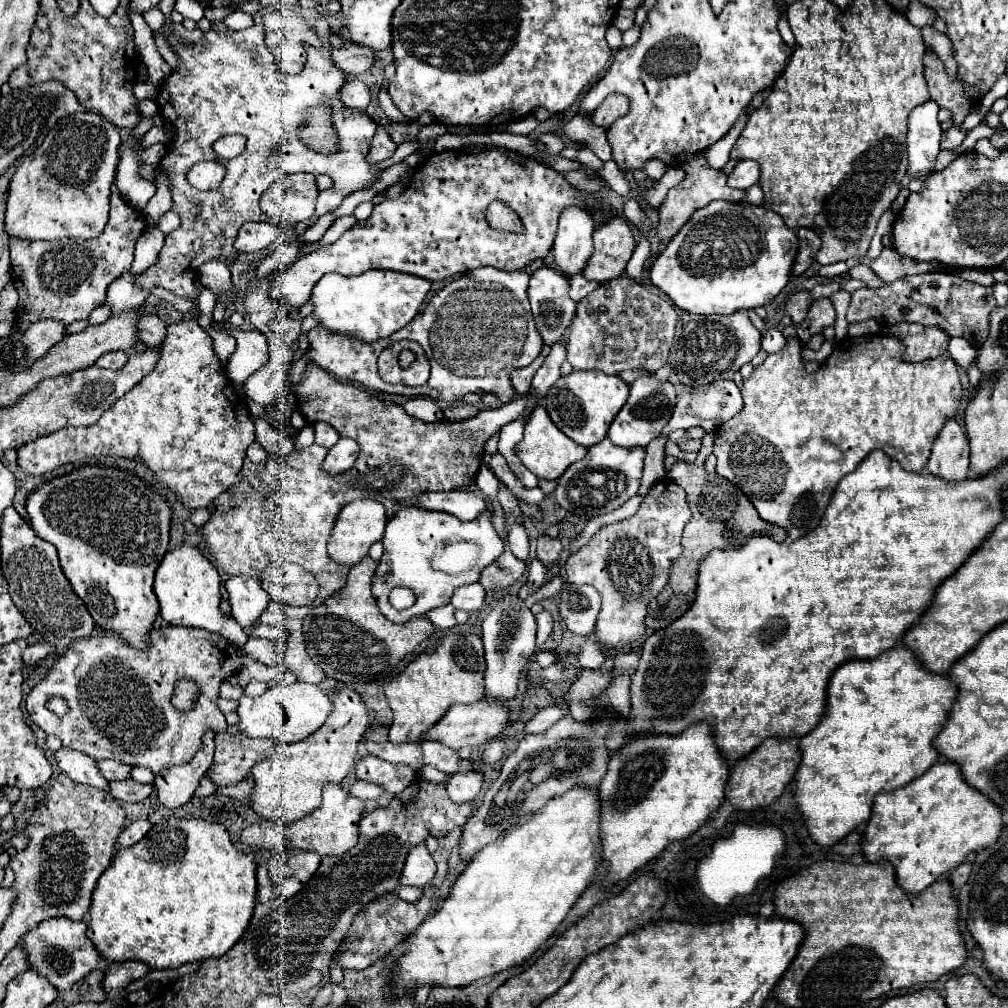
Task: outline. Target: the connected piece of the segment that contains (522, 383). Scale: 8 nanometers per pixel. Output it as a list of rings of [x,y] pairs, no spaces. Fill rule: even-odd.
[[[543,347],[541,353],[539,353],[539,357],[537,357],[531,365],[527,365],[525,369],[515,369],[515,371],[511,371],[511,383],[513,383],[513,389],[515,389],[517,395],[525,395],[525,393],[529,391],[529,383],[531,383],[535,371],[541,367],[541,363],[545,361],[545,357],[549,355],[549,349],[551,349],[551,347]]]

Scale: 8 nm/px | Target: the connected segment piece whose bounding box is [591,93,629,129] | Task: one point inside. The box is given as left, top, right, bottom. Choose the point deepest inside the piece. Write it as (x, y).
(614, 106)

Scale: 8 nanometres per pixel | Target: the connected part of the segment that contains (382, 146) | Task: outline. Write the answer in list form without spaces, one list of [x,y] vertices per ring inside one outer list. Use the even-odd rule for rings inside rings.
[[[377,127],[375,135],[373,135],[373,141],[371,141],[371,147],[369,147],[369,161],[371,163],[379,163],[379,161],[385,161],[389,157],[393,157],[397,145],[391,141],[391,137],[387,135],[387,131],[383,127]]]

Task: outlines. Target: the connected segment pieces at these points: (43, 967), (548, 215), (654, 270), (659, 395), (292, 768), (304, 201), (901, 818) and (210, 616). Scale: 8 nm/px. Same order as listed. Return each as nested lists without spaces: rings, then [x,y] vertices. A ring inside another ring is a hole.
[[[53,917],[53,919],[43,921],[37,929],[29,931],[21,939],[21,945],[29,955],[31,967],[45,973],[47,979],[59,991],[65,991],[65,989],[71,989],[71,985],[75,981],[89,975],[99,963],[99,953],[93,947],[93,943],[87,939],[85,931],[87,931],[85,921],[73,921],[73,919],[67,919],[67,917]]]
[[[463,149],[435,153],[431,157],[425,157],[419,165],[413,167],[409,185],[405,187],[399,199],[393,199],[393,201],[385,199],[383,203],[375,205],[371,217],[367,217],[365,221],[357,221],[351,229],[347,229],[337,239],[337,243],[329,247],[321,247],[297,259],[291,267],[275,275],[271,297],[281,299],[287,305],[299,309],[303,303],[309,301],[309,295],[315,283],[325,273],[339,273],[339,275],[349,277],[349,275],[361,275],[369,269],[389,269],[389,271],[417,275],[427,281],[443,281],[443,279],[463,275],[471,269],[485,267],[485,265],[491,265],[503,271],[525,269],[527,263],[547,257],[549,249],[553,247],[559,215],[567,207],[583,207],[585,211],[599,211],[601,205],[603,205],[601,199],[581,195],[575,187],[571,187],[565,181],[561,173],[521,153],[513,153],[507,149],[485,149],[479,155],[467,153]],[[493,201],[503,201],[511,211],[517,213],[523,225],[521,233],[505,233],[505,231],[489,227],[489,223],[485,221],[485,211],[489,203]]]
[[[713,201],[697,209],[679,233],[665,245],[651,267],[651,283],[661,289],[675,307],[693,315],[731,315],[739,309],[755,309],[773,301],[789,283],[793,257],[797,255],[797,235],[787,229],[773,211],[749,203]]]
[[[655,375],[639,377],[631,385],[629,399],[623,405],[623,409],[617,413],[615,421],[611,423],[607,437],[615,445],[619,445],[619,447],[633,447],[633,445],[647,447],[647,443],[651,439],[655,439],[655,437],[661,435],[661,429],[671,419],[675,403],[677,403],[677,399],[675,399],[675,387],[673,387],[671,381],[659,381]]]
[[[341,689],[333,697],[333,711],[319,731],[299,743],[277,745],[277,753],[253,767],[255,781],[251,793],[251,809],[273,823],[289,825],[303,819],[321,805],[321,789],[325,783],[341,783],[351,767],[365,731],[371,727],[371,713],[355,691]]]
[[[309,173],[287,175],[275,181],[269,191],[261,197],[261,209],[281,221],[281,225],[293,225],[299,221],[309,221],[315,211],[317,199],[316,178]]]
[[[937,761],[929,771],[925,771],[925,775],[913,779],[905,787],[893,793],[877,795],[871,809],[871,819],[863,835],[861,851],[869,863],[877,863],[879,859],[887,859],[889,863],[893,863],[897,885],[901,885],[903,891],[911,895],[919,895],[933,881],[943,877],[945,871],[961,865],[969,853],[991,847],[999,839],[1001,827],[1003,821],[997,807],[993,807],[993,803],[989,803],[985,795],[973,791],[965,783],[965,779],[961,779],[961,771],[957,771],[957,765],[949,761]]]
[[[179,545],[173,551],[167,551],[163,561],[155,571],[155,595],[159,599],[161,617],[169,625],[185,625],[185,627],[201,627],[211,633],[219,633],[237,647],[243,647],[247,641],[247,633],[229,617],[223,617],[219,611],[219,593],[221,577],[211,561],[199,551],[195,545]]]

